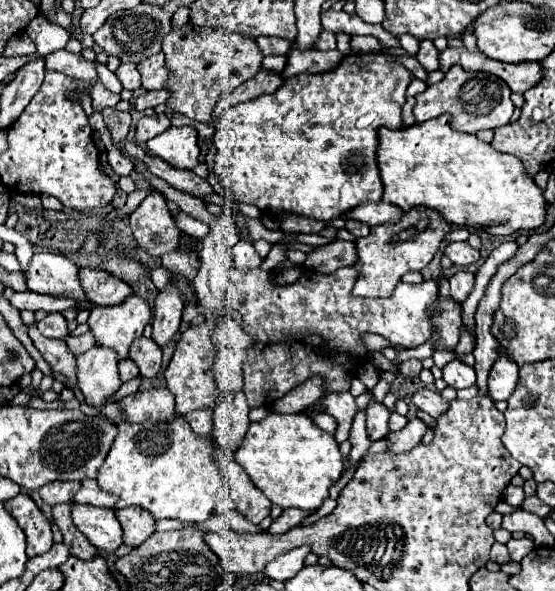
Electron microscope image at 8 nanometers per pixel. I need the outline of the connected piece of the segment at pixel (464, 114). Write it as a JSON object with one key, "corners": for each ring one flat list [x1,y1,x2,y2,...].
{"corners":[[452,66,444,80,438,84,432,84,426,88,426,92,416,96,414,116,418,122,426,122,430,118,438,118,442,114,452,114,454,122,452,126,460,132,476,134,480,130,492,130,498,126,504,126,510,122,510,116,514,112,514,104,510,100,512,90,496,76,486,72,466,72,460,66]]}

